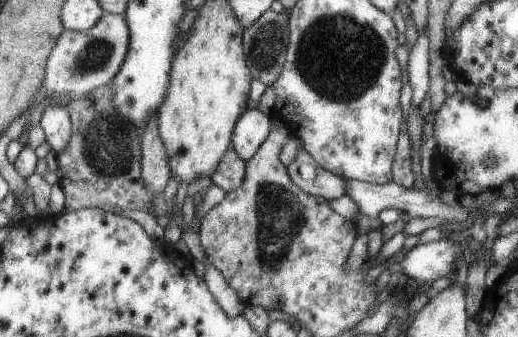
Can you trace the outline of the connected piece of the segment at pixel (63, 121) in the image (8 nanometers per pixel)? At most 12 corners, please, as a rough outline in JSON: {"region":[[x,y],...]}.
{"region":[[47,105],[39,125],[56,154],[67,145],[72,127],[67,108]]}

